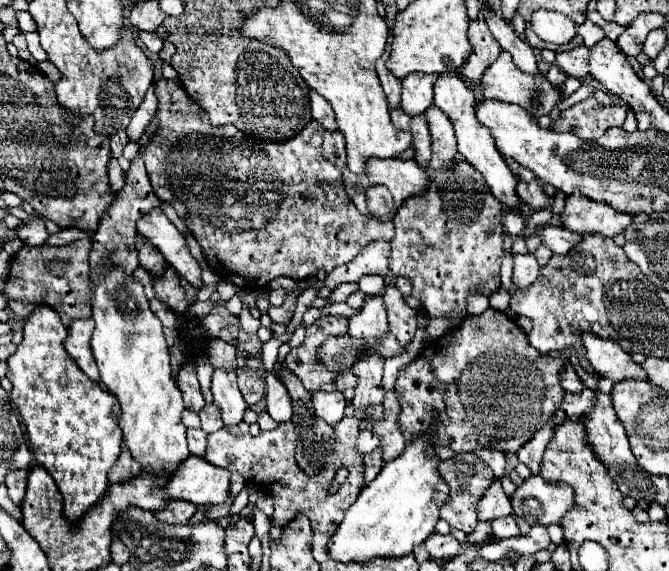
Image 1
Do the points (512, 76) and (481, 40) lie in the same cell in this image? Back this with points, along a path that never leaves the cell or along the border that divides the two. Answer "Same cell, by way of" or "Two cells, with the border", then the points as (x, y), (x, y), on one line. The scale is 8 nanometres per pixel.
Two cells, with the border (461, 75), (465, 75), (467, 79), (479, 83), (484, 70), (487, 70), (488, 66), (491, 66), (492, 62), (496, 61), (502, 50)

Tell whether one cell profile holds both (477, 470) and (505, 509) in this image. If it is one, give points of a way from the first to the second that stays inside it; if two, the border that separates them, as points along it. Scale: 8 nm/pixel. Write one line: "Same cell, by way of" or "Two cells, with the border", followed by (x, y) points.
Two cells, with the border (480, 520), (477, 512), (479, 501), (483, 493), (486, 493), (489, 485), (496, 478)

